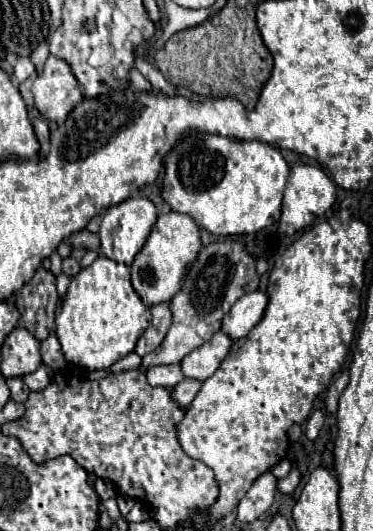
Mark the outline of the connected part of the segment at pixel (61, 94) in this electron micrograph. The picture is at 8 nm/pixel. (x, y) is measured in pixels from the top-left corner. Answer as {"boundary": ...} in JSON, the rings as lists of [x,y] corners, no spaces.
{"boundary":[[[49,55],[45,69],[35,79],[31,91],[37,109],[51,121],[65,121],[73,107],[83,99],[79,81],[71,75],[71,65],[55,55]]]}

